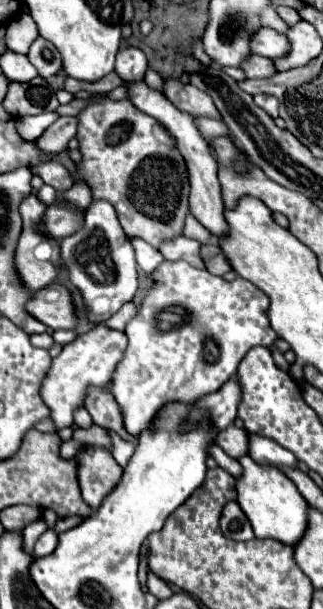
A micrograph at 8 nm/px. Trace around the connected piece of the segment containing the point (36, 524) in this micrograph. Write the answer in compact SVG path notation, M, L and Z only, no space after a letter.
M39 517L37 521L33 521L33 523L29 523L25 529L23 529L23 539L25 539L25 551L27 553L31 553L31 549L33 549L33 543L41 537L41 533L45 533L49 529L49 525L45 523L45 519L43 517Z

